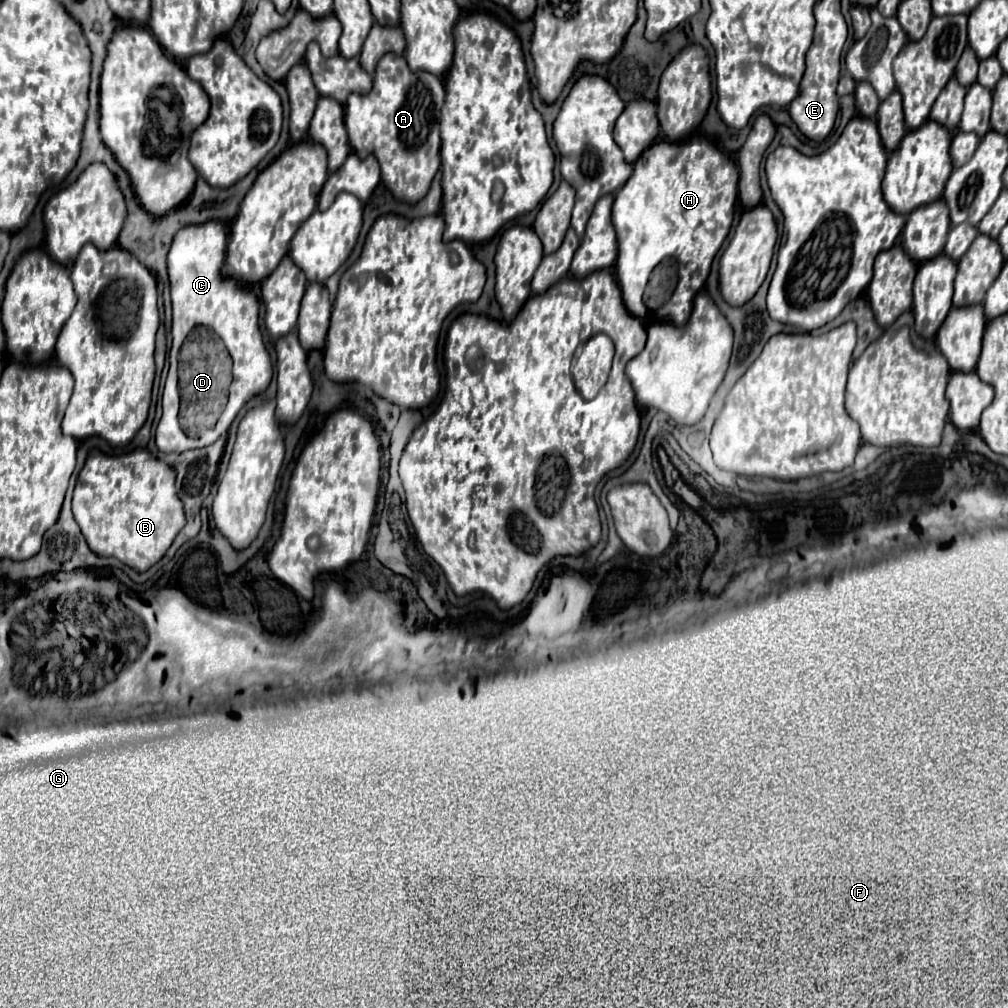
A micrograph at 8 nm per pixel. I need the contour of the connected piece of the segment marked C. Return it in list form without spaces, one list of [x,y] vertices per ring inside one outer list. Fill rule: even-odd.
[[[207,220],[203,224],[187,224],[179,228],[173,236],[173,242],[167,252],[167,272],[171,284],[171,304],[173,304],[173,324],[171,336],[173,344],[168,353],[170,362],[167,379],[162,396],[162,416],[157,426],[157,448],[161,452],[175,452],[181,454],[191,448],[203,448],[213,444],[221,434],[227,432],[237,412],[243,404],[257,392],[265,390],[271,382],[271,360],[263,346],[261,332],[259,332],[259,298],[255,292],[239,286],[237,282],[227,282],[223,278],[223,254],[227,248],[227,228],[221,220]],[[195,326],[209,326],[213,328],[221,340],[225,342],[231,358],[233,358],[233,382],[229,392],[229,402],[213,430],[205,436],[193,440],[183,434],[179,424],[180,394],[177,390],[177,352],[185,342],[187,334]]]

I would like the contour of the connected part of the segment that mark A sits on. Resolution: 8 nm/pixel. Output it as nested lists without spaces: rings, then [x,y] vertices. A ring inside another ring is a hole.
[[[385,54],[375,70],[373,88],[367,94],[351,94],[345,104],[345,126],[349,144],[359,158],[375,154],[381,166],[381,180],[395,198],[405,202],[421,200],[439,170],[439,114],[445,90],[435,74],[413,72],[399,54]]]

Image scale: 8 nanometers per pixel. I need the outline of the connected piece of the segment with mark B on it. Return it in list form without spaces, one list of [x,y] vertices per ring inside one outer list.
[[[145,448],[125,456],[89,452],[73,492],[73,514],[95,554],[115,556],[137,572],[157,564],[185,526],[183,502],[175,494],[175,470],[153,460]]]

